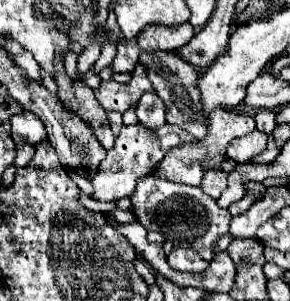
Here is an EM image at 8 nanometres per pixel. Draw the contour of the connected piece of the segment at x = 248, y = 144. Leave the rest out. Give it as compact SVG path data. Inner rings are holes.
M252 131L246 137L232 141L232 145L228 145L228 149L226 149L226 155L230 159L234 159L236 163L248 163L252 157L256 157L258 153L262 153L266 149L266 139L268 139L268 135L264 135L260 131Z

